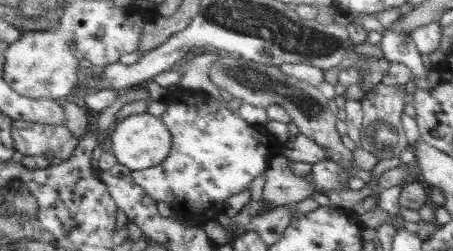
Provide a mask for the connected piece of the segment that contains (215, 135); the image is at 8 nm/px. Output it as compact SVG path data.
M203 91L173 93L166 95L165 100L169 108L160 118L168 127L172 137L170 152L166 160L156 166L144 170L132 170L132 180L146 192L146 196L150 199L170 204L176 210L176 214L182 216L184 220L198 225L213 219L221 211L224 201L250 187L254 178L264 174L268 159L272 154L275 156L280 154L283 143L277 141L264 125L247 123L239 117L237 111L230 111L226 103L219 104L215 98Z

